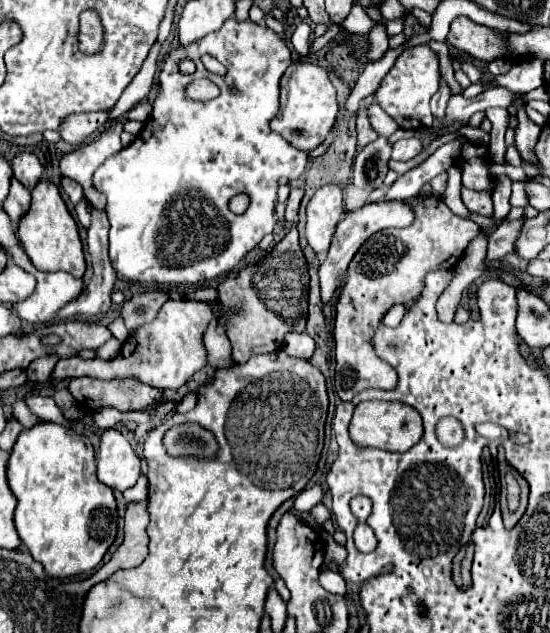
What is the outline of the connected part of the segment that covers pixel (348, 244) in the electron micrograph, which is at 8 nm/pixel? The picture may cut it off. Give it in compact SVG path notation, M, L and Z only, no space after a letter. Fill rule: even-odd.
M377 202L377 204L365 204L355 212L347 212L345 218L337 224L336 231L332 238L327 258L323 260L319 268L319 280L321 280L321 298L323 302L329 302L333 292L344 284L347 264L353 258L353 254L366 242L367 238L379 230L385 228L401 228L411 224L413 212L405 202ZM359 238L359 240L357 240Z

